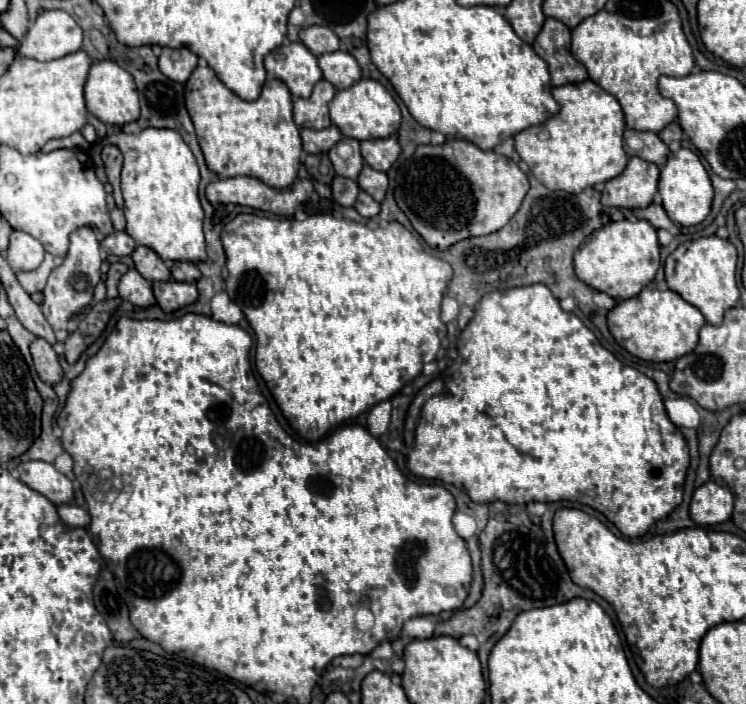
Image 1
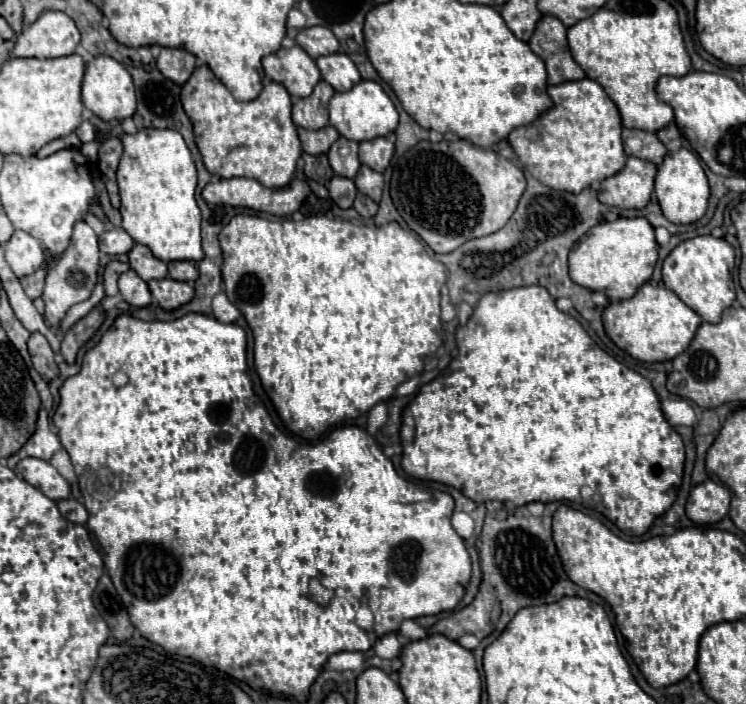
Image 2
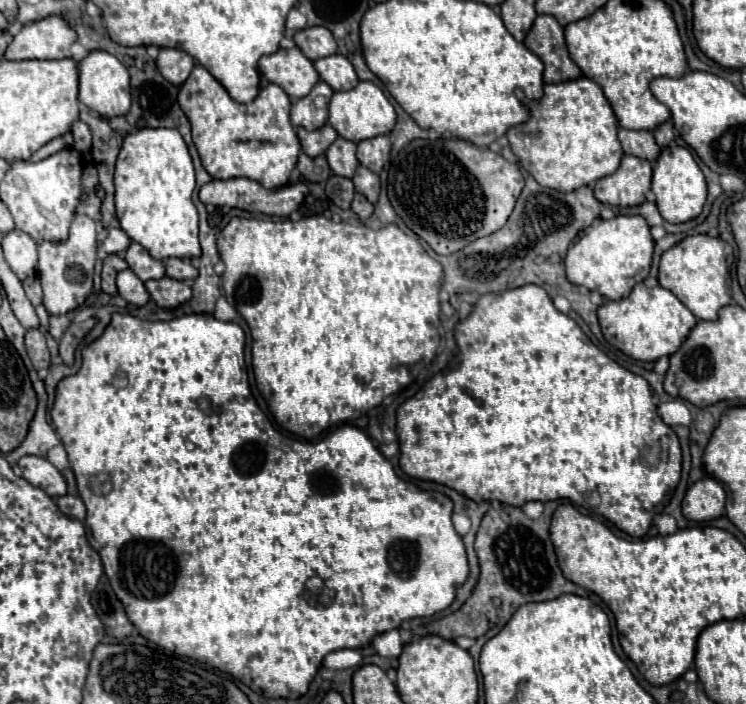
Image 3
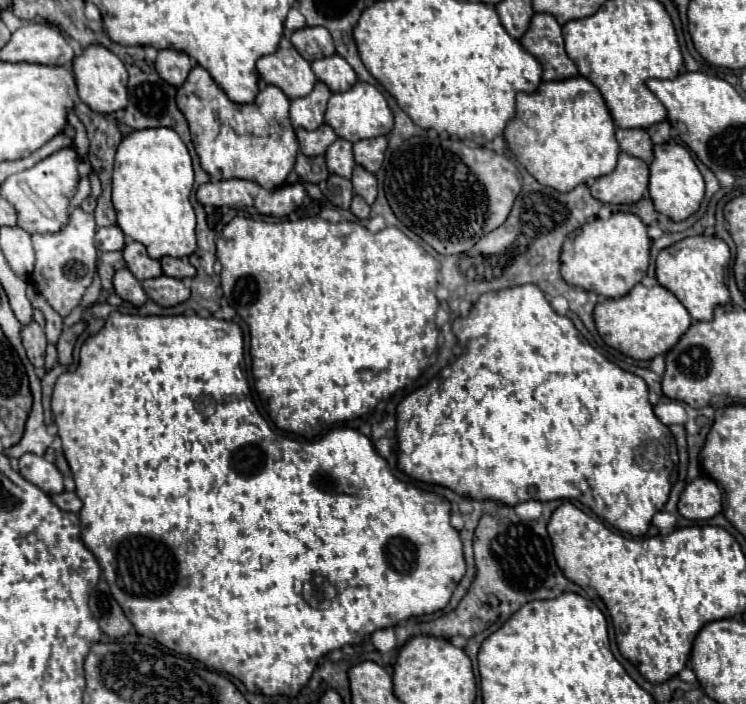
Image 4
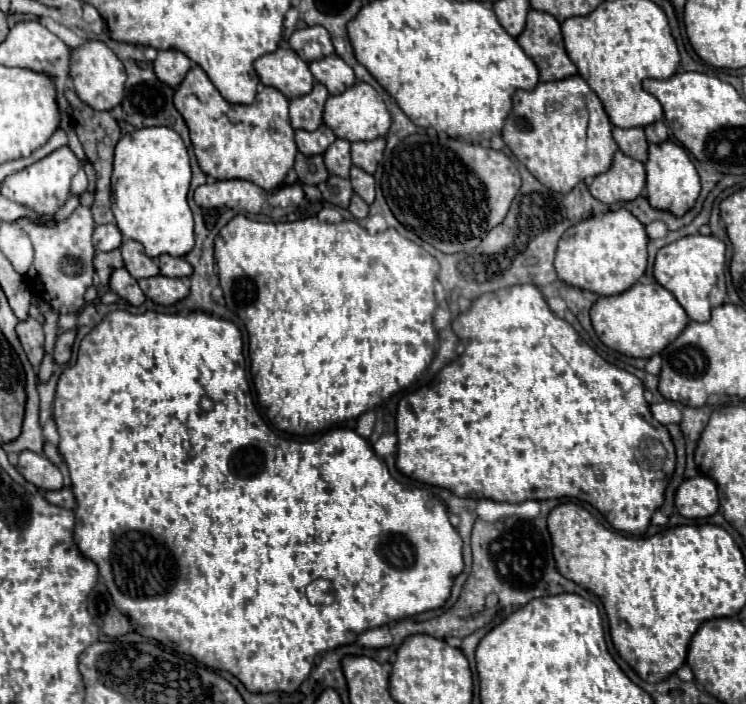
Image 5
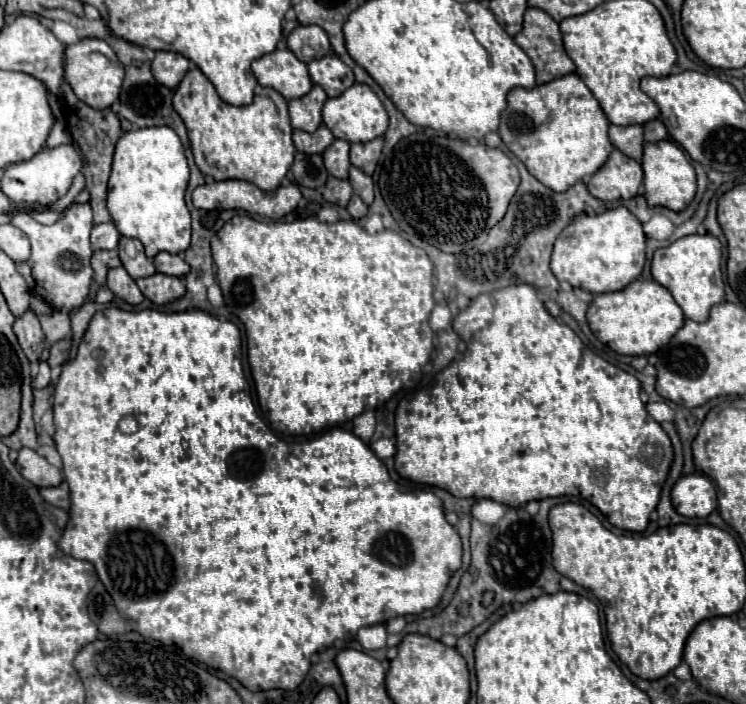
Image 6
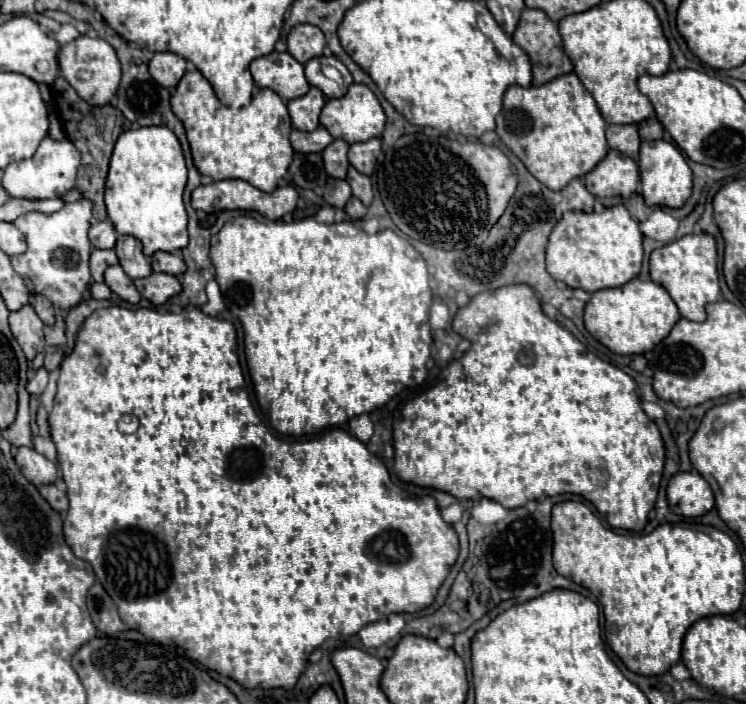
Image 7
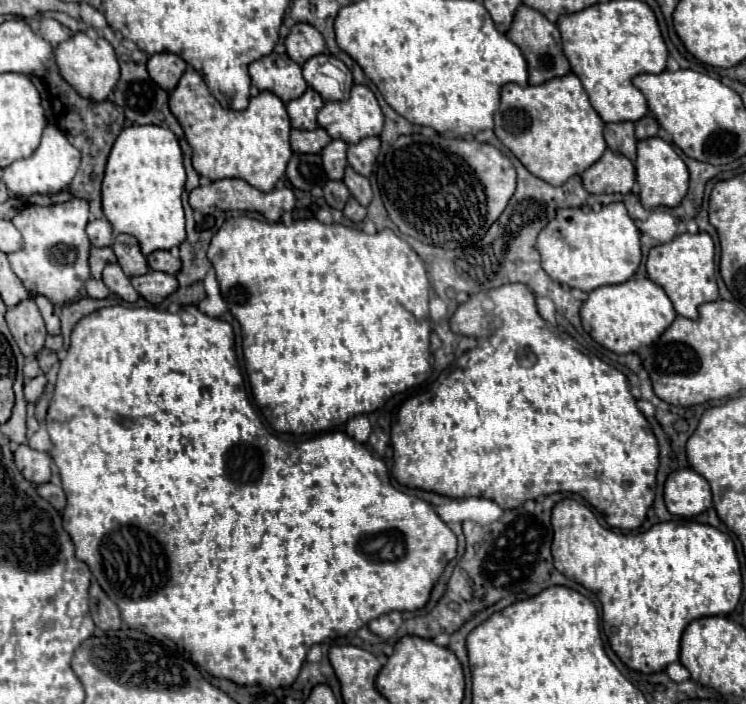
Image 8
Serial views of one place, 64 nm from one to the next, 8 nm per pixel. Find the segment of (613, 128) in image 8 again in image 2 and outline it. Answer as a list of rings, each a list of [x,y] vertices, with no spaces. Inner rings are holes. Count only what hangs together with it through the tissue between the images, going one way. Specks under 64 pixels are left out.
[[[624,128],[624,130],[622,130],[622,140],[630,138],[630,136],[640,138],[644,146],[642,146],[642,150],[640,150],[640,152],[632,152],[632,150],[624,144],[626,154],[634,154],[634,156],[638,156],[638,158],[642,158],[642,160],[648,160],[648,162],[656,164],[656,166],[660,166],[660,164],[662,164],[662,160],[664,160],[664,156],[666,156],[666,152],[668,152],[668,150],[666,150],[666,146],[658,140],[658,136],[656,136],[654,132],[628,130],[628,128]]]

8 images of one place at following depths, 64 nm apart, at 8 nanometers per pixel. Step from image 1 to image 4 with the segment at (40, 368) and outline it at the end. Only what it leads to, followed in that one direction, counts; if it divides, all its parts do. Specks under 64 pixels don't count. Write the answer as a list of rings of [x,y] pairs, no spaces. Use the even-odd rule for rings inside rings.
[[[32,322],[28,326],[22,326],[22,342],[28,354],[28,360],[34,368],[44,368],[44,356],[46,356],[46,336],[44,330]]]

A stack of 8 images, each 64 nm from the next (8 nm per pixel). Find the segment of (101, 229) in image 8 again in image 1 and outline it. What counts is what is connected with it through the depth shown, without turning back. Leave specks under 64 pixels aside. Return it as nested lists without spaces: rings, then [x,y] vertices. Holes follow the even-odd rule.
[[[112,232],[102,240],[102,250],[114,256],[130,256],[136,248],[136,242],[126,232]]]

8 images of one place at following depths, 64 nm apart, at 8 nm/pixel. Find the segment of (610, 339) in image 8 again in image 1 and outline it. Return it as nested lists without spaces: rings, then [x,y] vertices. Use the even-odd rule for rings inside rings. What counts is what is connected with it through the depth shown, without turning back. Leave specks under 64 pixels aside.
[[[644,288],[638,296],[618,302],[608,314],[608,328],[614,340],[630,354],[650,362],[672,362],[690,354],[698,344],[700,328],[706,324],[702,312],[688,304],[680,294],[672,290]]]

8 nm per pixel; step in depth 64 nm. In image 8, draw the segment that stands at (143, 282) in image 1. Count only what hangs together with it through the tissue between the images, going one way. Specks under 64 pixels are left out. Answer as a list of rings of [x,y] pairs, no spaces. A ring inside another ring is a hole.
[[[118,264],[106,266],[106,270],[104,270],[102,276],[104,276],[104,284],[114,294],[118,294],[122,300],[126,300],[126,302],[136,302],[138,300],[138,292],[132,288],[130,278],[122,272],[122,268]]]

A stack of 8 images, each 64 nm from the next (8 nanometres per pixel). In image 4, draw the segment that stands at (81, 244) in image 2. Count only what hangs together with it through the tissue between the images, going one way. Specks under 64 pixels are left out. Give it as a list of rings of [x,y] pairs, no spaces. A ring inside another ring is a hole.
[[[74,208],[70,214],[70,222],[66,224],[66,230],[62,230],[62,234],[32,236],[32,244],[36,250],[36,266],[34,266],[32,280],[38,284],[40,292],[44,286],[42,296],[60,316],[68,316],[80,304],[82,294],[92,284],[92,276],[98,260],[94,234],[96,234],[94,216],[86,214],[80,208]]]

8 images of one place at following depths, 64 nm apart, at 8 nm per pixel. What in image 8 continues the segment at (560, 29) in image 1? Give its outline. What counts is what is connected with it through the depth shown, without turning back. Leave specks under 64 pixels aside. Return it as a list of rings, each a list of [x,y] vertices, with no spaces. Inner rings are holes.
[[[520,6],[518,14],[514,16],[512,28],[506,32],[506,36],[522,50],[526,62],[528,62],[528,76],[530,76],[530,84],[542,84],[550,78],[556,76],[564,76],[570,74],[570,62],[562,52],[562,40],[560,40],[560,32],[558,26],[550,20],[546,20],[544,14],[540,14],[534,8],[528,6]]]

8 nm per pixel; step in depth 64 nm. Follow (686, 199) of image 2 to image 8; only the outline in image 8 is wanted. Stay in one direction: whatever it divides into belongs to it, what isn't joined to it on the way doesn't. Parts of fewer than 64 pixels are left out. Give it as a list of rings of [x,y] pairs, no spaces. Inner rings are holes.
[[[648,138],[638,142],[638,158],[636,158],[636,180],[640,186],[640,200],[646,210],[658,206],[678,206],[688,192],[690,174],[684,160],[672,148],[672,144],[662,138]]]

